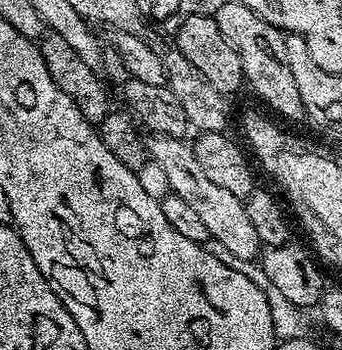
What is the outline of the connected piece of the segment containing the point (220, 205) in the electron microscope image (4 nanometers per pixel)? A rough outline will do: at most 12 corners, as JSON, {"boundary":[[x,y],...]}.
{"boundary":[[153,134],[148,159],[226,257],[263,251],[244,199],[203,174],[192,143]]}

